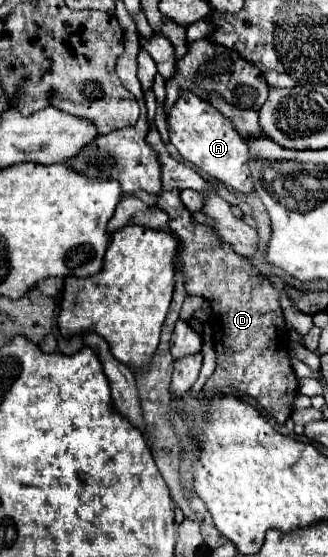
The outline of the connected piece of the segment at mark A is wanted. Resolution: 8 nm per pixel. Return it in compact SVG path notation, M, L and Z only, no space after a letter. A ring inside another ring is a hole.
M180 93L180 99L172 105L168 113L170 143L180 151L182 159L192 163L208 179L224 183L236 193L250 195L254 191L254 181L250 177L250 151L246 141L232 129L232 123L208 101L200 101L194 93Z

